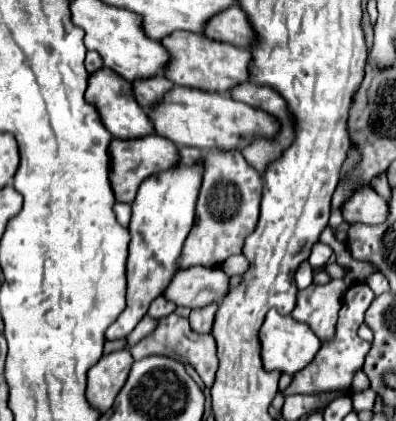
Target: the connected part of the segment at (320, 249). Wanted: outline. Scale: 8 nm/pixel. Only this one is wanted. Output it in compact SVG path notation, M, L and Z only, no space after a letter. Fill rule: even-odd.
M318 242L312 247L308 261L313 270L317 270L327 264L332 254L333 250L329 245Z

